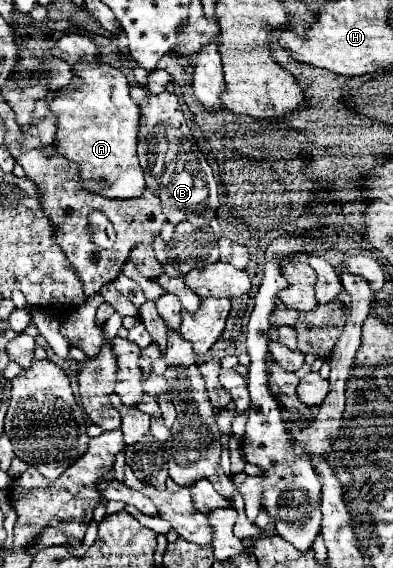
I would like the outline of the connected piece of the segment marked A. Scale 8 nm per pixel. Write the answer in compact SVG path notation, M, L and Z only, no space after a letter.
M76 63L72 65L74 75L82 79L78 87L64 89L62 95L56 95L48 109L56 115L56 151L66 157L68 161L76 163L80 185L86 191L92 191L96 195L108 197L108 199L132 199L138 197L140 191L146 189L144 185L144 171L138 163L136 155L136 135L138 135L138 121L140 121L140 109L130 99L130 87L120 69L110 67L108 63Z

